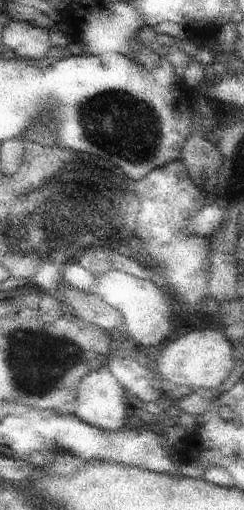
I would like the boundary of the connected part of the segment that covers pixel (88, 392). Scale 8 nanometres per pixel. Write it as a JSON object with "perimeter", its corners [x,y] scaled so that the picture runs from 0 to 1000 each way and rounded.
{"perimeter":[[[439,720],[369,729],[320,761],[311,816],[434,847],[500,843],[537,808],[508,771]]]}

